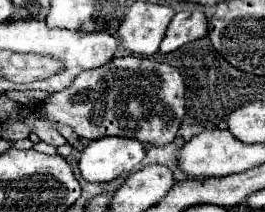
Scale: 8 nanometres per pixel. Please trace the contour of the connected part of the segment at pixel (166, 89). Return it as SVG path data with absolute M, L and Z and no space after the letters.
M124 56L124 58L112 58L100 68L80 72L68 88L54 92L42 104L36 104L36 108L44 112L50 120L72 126L72 130L86 140L96 140L102 136L124 136L124 138L138 138L146 146L152 144L166 146L176 138L176 132L180 128L186 106L184 94L186 86L176 68L142 56Z

